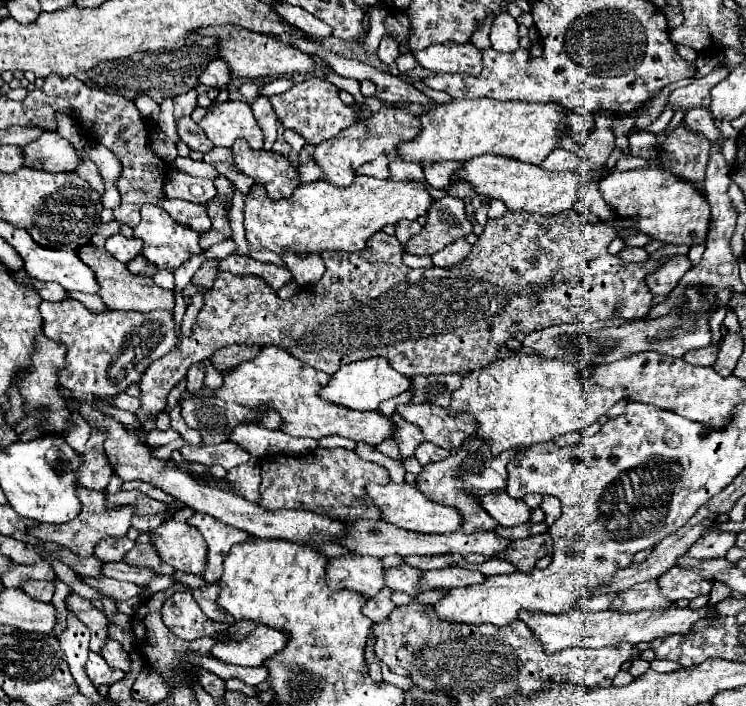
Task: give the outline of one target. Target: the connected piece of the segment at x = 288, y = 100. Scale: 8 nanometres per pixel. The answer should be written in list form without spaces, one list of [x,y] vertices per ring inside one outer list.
[[[316,76],[304,78],[296,82],[288,92],[270,96],[268,100],[276,112],[276,118],[282,122],[282,126],[296,130],[312,146],[328,140],[328,132],[342,132],[344,128],[356,122],[356,110],[352,106],[346,106],[340,100],[338,88],[328,80],[322,80]]]

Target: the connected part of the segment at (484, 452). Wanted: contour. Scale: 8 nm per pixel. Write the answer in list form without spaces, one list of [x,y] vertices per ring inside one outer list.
[[[468,438],[454,456],[448,456],[442,462],[432,462],[432,464],[424,466],[424,470],[416,478],[418,490],[422,490],[424,496],[432,502],[440,502],[440,504],[454,506],[456,510],[460,510],[460,514],[464,514],[464,526],[460,526],[460,532],[474,534],[474,532],[494,530],[498,526],[496,520],[492,520],[488,514],[484,514],[486,510],[480,510],[478,502],[468,492],[482,496],[486,492],[504,490],[506,488],[506,464],[514,454],[516,452],[492,456],[486,442],[482,442],[478,438]]]

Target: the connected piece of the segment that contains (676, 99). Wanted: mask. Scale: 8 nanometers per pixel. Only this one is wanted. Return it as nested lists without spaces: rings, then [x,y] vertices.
[[[720,66],[720,68],[712,70],[708,76],[696,78],[688,86],[676,88],[670,96],[670,104],[674,106],[674,110],[682,110],[682,112],[686,112],[688,108],[694,108],[694,106],[708,108],[710,106],[710,90],[718,82],[722,82],[728,74],[730,74],[730,68]]]

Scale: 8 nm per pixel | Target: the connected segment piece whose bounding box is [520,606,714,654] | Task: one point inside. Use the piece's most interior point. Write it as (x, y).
(555, 632)

